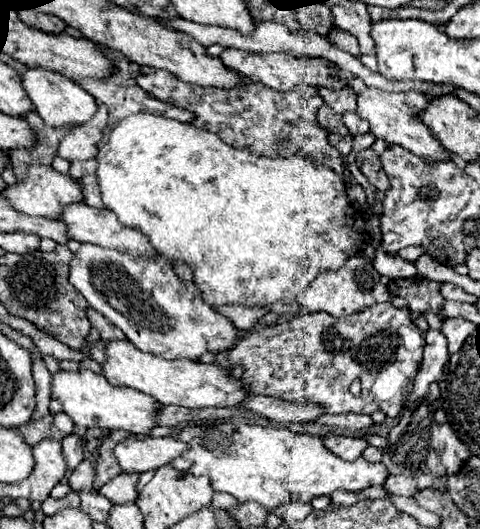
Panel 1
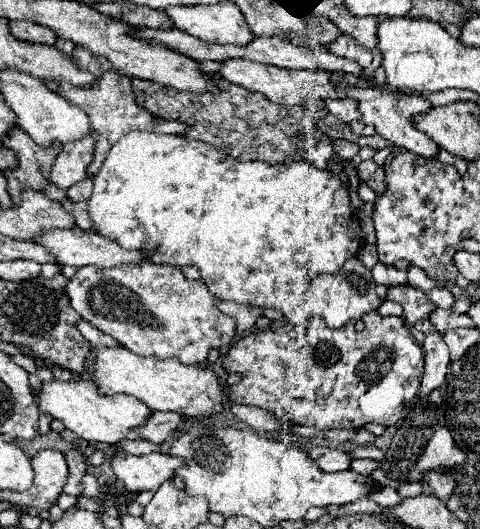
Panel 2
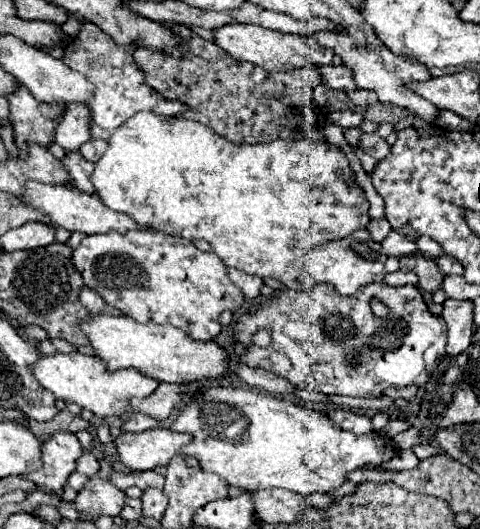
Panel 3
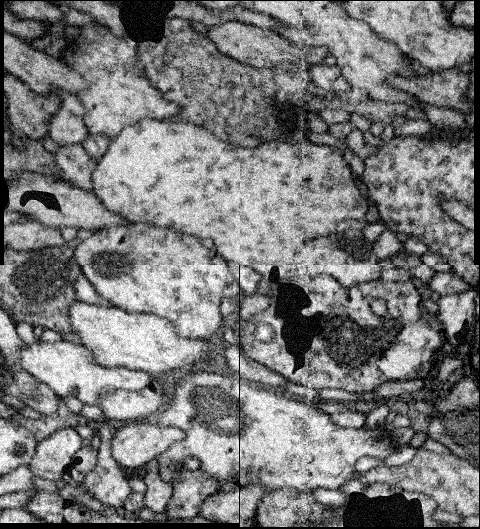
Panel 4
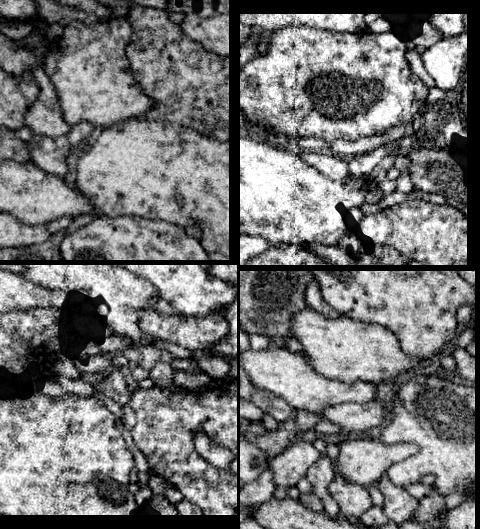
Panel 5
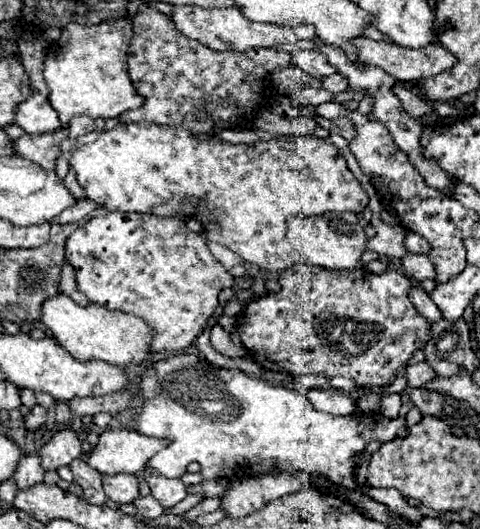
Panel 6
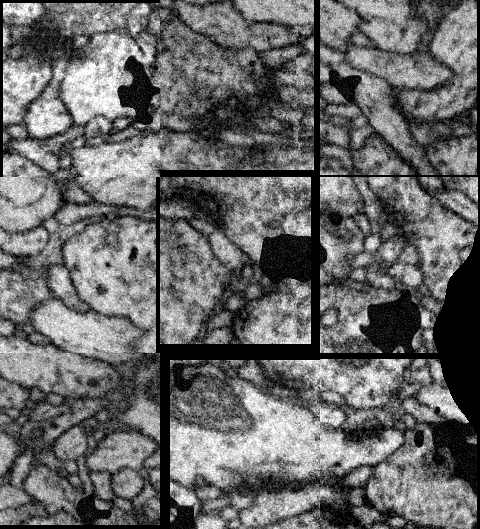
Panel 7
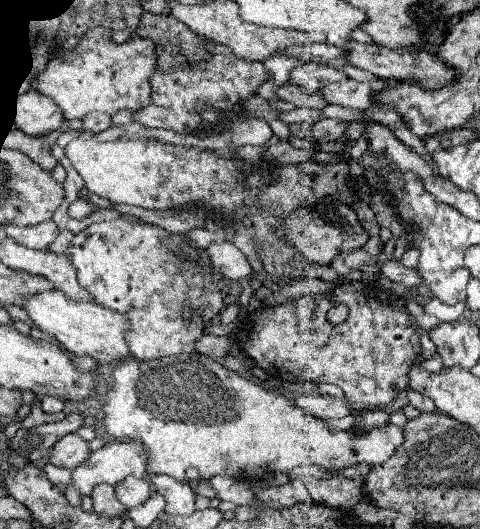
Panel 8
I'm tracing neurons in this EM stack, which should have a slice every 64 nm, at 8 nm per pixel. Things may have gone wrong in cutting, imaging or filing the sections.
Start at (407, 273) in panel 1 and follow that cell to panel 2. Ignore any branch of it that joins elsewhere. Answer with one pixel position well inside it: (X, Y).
(387, 276)

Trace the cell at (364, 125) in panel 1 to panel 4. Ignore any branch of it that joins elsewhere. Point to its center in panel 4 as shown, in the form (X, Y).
(354, 95)

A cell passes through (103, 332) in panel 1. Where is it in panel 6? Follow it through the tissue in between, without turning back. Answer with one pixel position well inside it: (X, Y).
(67, 284)

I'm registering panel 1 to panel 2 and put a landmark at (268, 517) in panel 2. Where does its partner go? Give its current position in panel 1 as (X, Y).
(277, 499)

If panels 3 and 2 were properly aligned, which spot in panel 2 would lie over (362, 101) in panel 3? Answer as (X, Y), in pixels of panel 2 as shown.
(360, 130)

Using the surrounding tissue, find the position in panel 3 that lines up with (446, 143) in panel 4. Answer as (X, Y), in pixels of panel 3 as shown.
(453, 142)

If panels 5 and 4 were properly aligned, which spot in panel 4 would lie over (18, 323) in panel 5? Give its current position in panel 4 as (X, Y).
(254, 74)

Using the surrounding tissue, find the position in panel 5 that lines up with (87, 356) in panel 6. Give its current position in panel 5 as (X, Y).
(326, 367)

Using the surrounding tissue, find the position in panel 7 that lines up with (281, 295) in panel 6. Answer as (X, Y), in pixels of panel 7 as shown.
(277, 297)

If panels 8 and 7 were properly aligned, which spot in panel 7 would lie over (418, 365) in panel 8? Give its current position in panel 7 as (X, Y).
(409, 366)

